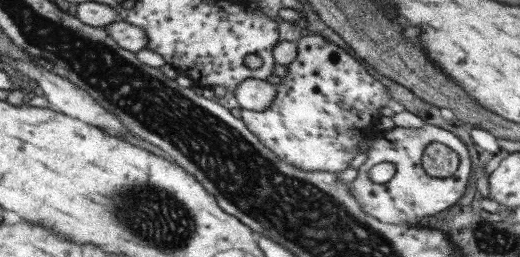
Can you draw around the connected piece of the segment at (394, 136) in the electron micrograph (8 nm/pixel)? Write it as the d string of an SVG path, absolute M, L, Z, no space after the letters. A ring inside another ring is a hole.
M422 125L422 129L394 127L390 131L380 131L374 137L370 137L370 141L364 147L364 153L368 155L368 159L360 165L356 179L350 183L348 189L350 189L358 209L362 209L362 213L366 213L368 217L376 217L380 223L394 223L394 225L414 225L414 221L418 221L422 217L428 217L428 215L454 207L456 201L466 191L470 167L474 165L472 161L468 161L468 151L460 139L456 139L450 131L444 131L444 129L438 129L432 125ZM430 143L442 143L442 145L454 149L454 153L460 157L456 173L452 173L446 179L430 177L428 173L424 173L422 153L424 153L424 147L428 147ZM384 161L394 163L396 173L394 173L392 181L388 181L384 185L376 185L368 179L368 169L372 165L384 163Z

